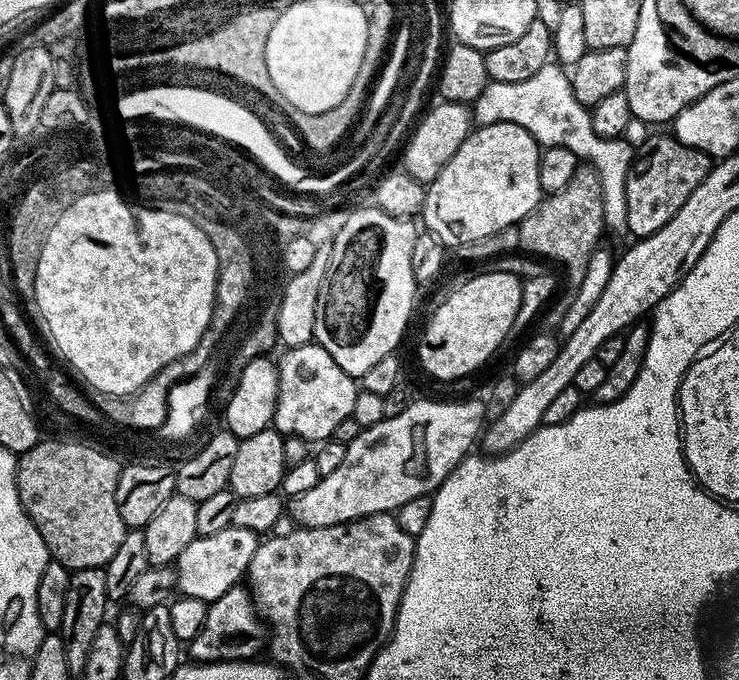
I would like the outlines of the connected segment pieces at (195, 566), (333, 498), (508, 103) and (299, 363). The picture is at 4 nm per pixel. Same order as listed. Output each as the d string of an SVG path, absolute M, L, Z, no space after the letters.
M233 527L218 530L218 534L197 536L182 554L178 554L174 565L179 595L209 602L222 598L226 590L237 587L245 579L257 543L257 533Z
M416 398L399 416L386 417L372 428L363 429L358 438L347 444L342 466L338 466L334 474L321 476L314 490L306 490L306 494L291 501L290 516L296 519L295 523L301 528L325 528L379 512L395 513L402 506L402 502L435 493L441 482L473 451L472 443L475 440L477 443L486 420L484 407L485 401L480 398L460 400L457 404L451 404L448 400Z
M549 62L526 82L490 82L474 101L477 125L496 124L505 120L527 130L541 146L566 146L584 162L596 162L607 154L609 141L602 140L592 125L592 114L578 98L574 98L569 73L559 63Z
M318 343L303 344L297 348L287 349L283 353L284 357L279 357L278 360L278 406L276 407L276 413L272 419L272 424L274 425L277 432L283 437L297 436L297 438L302 439L307 442L323 442L329 438L332 438L334 434L335 427L338 426L343 419L351 417L352 411L354 410L354 402L356 395L358 393L358 384L353 377L346 374L346 370L342 370L342 366L338 366L338 362L334 362L334 358L330 358L330 354L322 345Z

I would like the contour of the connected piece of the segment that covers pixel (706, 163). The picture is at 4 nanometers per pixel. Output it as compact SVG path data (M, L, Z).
M667 135L650 137L641 146L632 168L627 169L626 186L622 190L622 213L636 238L662 230L662 226L682 210L682 202L694 194L714 163L713 157L702 150L678 142L675 135Z

